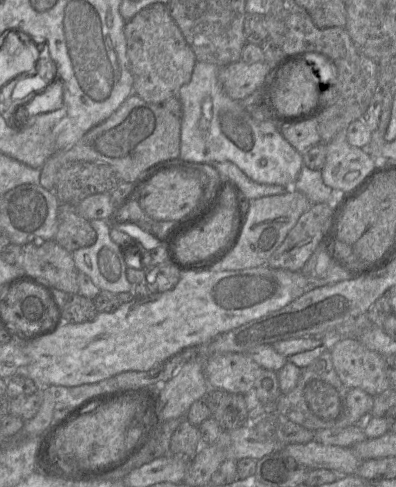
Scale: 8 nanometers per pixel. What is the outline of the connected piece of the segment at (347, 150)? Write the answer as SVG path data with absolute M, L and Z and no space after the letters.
M342 129L327 144L326 162L321 170L323 183L333 190L349 190L374 169L375 160L366 149L350 145L346 129Z

